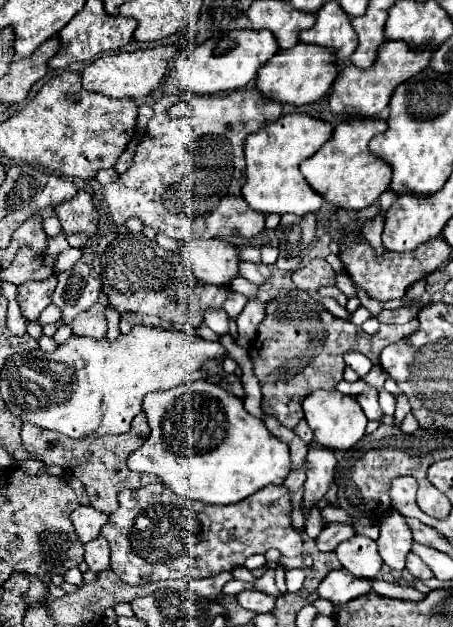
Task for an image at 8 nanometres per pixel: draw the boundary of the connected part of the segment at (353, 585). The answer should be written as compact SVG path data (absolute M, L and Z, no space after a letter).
M344 568L332 570L318 586L318 596L326 598L334 604L344 604L348 600L354 600L362 594L368 594L372 590L370 578L358 578L346 572Z

